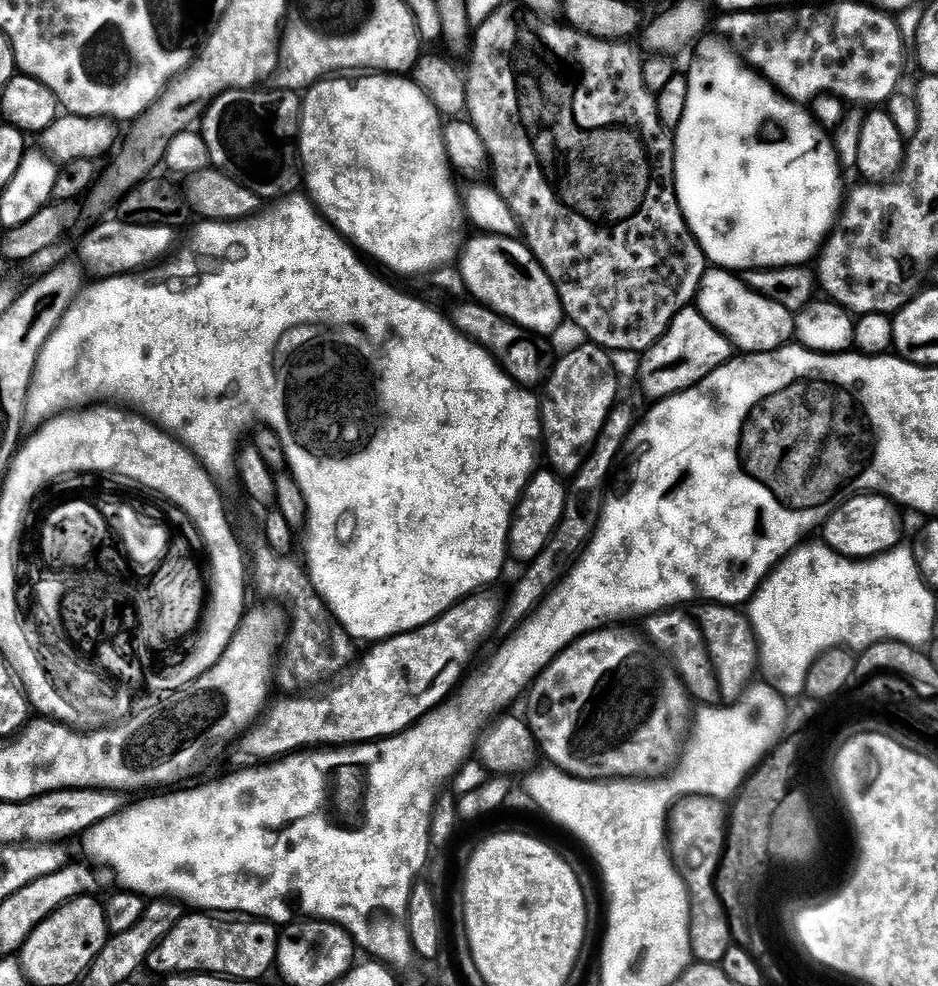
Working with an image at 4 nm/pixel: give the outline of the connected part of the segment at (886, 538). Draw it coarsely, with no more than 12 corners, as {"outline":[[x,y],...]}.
{"outline":[[852,494],[822,525],[841,556],[897,547],[901,509],[887,496]]}

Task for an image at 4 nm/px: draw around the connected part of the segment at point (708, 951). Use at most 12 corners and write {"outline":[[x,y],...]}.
{"outline":[[686,796],[670,851],[688,891],[692,954],[720,966],[734,924],[716,889],[726,808]]}

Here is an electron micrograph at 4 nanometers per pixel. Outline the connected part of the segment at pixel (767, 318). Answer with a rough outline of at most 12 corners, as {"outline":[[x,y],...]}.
{"outline":[[709,267],[695,307],[741,353],[796,335],[786,306]]}

